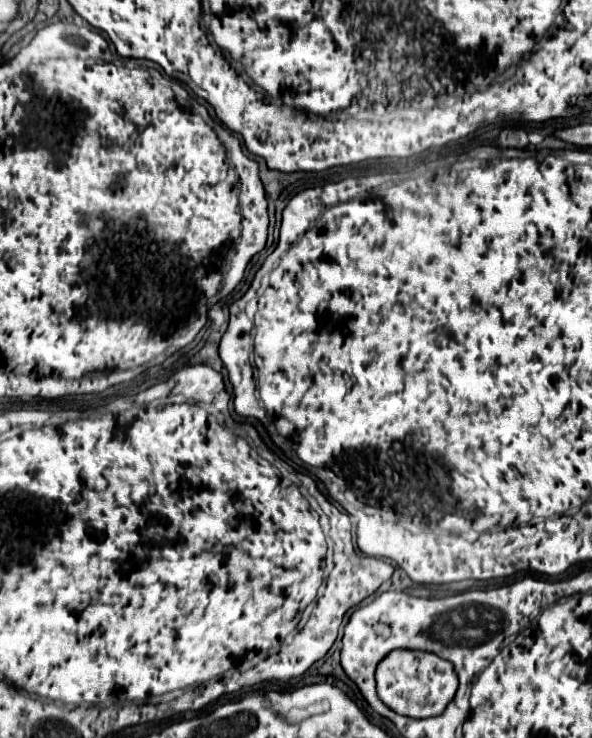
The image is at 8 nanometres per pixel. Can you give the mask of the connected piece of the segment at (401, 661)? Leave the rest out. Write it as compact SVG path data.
M393 651L377 667L377 695L379 699L399 715L425 719L445 711L457 691L457 675L453 665L441 657L425 651Z

